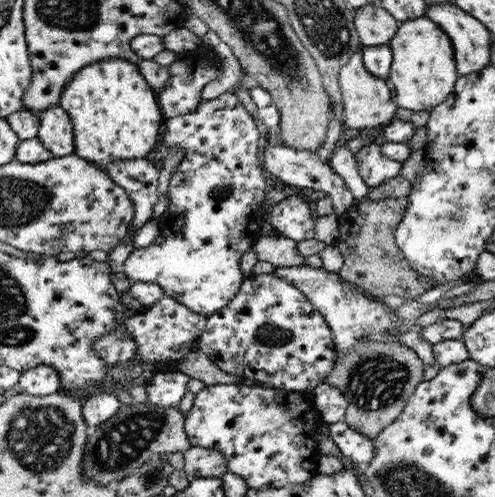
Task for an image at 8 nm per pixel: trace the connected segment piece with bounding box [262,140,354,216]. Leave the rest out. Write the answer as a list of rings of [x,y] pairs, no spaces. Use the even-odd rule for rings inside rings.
[[[273,140],[268,143],[266,148],[262,148],[262,160],[265,161],[266,170],[283,180],[284,183],[310,191],[318,190],[326,193],[327,196],[332,198],[332,204],[337,216],[341,216],[354,203],[352,190],[346,184],[346,180],[340,176],[338,170],[330,164],[330,161],[321,157],[318,151],[297,151]]]

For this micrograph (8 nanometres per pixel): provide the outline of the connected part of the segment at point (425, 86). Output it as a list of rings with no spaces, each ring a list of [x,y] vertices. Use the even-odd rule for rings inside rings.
[[[428,16],[402,22],[401,29],[388,46],[393,50],[389,79],[394,86],[400,108],[416,112],[431,111],[452,94],[457,79],[460,78],[453,41],[440,26],[429,20]]]

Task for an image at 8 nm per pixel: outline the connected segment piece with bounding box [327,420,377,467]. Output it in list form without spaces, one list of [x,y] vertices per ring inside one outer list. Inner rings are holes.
[[[345,420],[327,425],[330,430],[330,438],[343,456],[362,467],[365,467],[374,458],[377,447],[369,436],[358,432],[357,429],[350,428]]]

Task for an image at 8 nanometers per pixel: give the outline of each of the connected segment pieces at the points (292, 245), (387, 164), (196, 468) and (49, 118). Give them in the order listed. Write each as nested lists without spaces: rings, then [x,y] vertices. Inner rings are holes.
[[[261,234],[253,244],[257,260],[270,262],[274,267],[287,267],[292,264],[307,266],[305,256],[298,253],[296,241],[284,236]]]
[[[376,143],[362,147],[357,152],[356,158],[358,158],[359,174],[370,188],[400,174],[402,168],[402,163],[390,160],[385,156],[382,146]]]
[[[191,446],[183,453],[188,478],[222,478],[227,474],[226,457],[216,449]]]
[[[56,103],[54,107],[46,108],[46,111],[38,112],[40,116],[40,136],[42,144],[50,152],[53,158],[72,155],[74,152],[73,122],[66,109]]]

